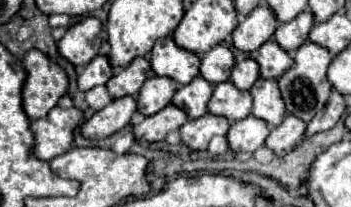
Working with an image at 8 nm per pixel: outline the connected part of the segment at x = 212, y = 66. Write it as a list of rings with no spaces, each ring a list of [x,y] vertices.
[[[217,44],[201,56],[201,76],[211,84],[225,82],[231,76],[233,64],[235,64],[233,52],[227,46]]]

